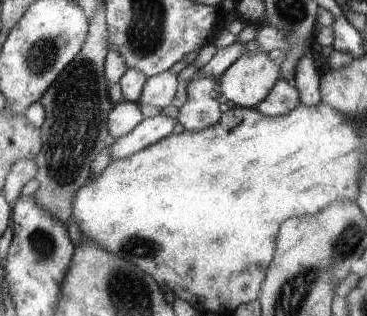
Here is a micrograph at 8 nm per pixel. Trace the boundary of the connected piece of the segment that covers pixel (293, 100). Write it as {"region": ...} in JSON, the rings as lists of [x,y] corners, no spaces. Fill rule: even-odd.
{"region":[[[282,77],[267,95],[267,98],[256,107],[266,115],[283,116],[294,111],[302,104],[302,94],[295,80]]]}

